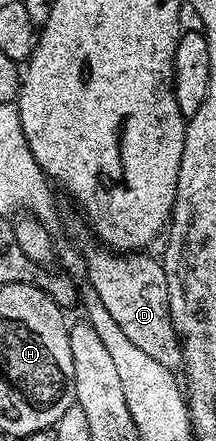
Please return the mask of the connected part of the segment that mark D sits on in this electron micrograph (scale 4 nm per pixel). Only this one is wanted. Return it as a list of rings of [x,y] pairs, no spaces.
[[[102,244],[86,247],[83,250],[83,259],[87,262],[86,279],[89,284],[101,296],[101,304],[108,309],[109,316],[121,324],[121,332],[141,348],[141,352],[153,356],[159,364],[165,364],[172,372],[178,371],[183,365],[183,345],[179,342],[179,337],[175,335],[173,320],[169,312],[169,284],[165,284],[165,272],[162,261],[158,257],[150,258],[147,252],[116,252]]]

